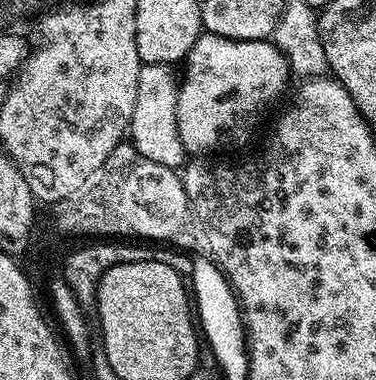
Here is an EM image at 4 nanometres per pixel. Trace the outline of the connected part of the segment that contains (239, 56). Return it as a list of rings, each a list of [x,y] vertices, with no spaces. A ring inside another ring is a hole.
[[[206,31],[202,32],[195,47],[191,47],[183,68],[185,74],[181,73],[179,77],[177,117],[179,139],[184,145],[184,152],[189,155],[212,154],[209,152],[219,148],[224,141],[243,136],[256,123],[257,116],[284,95],[291,80],[288,60],[272,40],[240,41],[221,38]]]

